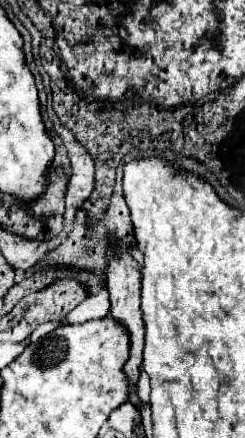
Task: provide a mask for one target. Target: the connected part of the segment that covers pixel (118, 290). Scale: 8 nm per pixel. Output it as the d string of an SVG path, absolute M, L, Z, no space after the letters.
M121 252L119 256L111 258L107 268L107 290L111 300L111 316L119 324L123 324L129 332L129 360L123 366L123 372L129 380L129 386L135 390L139 376L141 376L141 362L143 362L143 346L145 346L145 324L143 324L143 310L141 310L141 272L137 260Z

